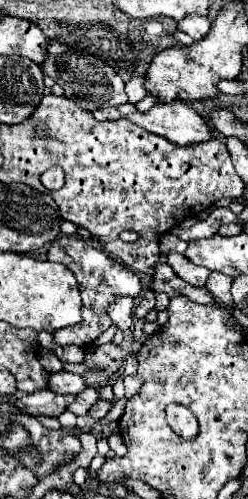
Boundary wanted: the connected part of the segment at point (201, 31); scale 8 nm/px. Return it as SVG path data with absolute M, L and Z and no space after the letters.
M187 16L179 22L179 30L187 32L193 40L201 40L207 36L211 22L205 16Z

